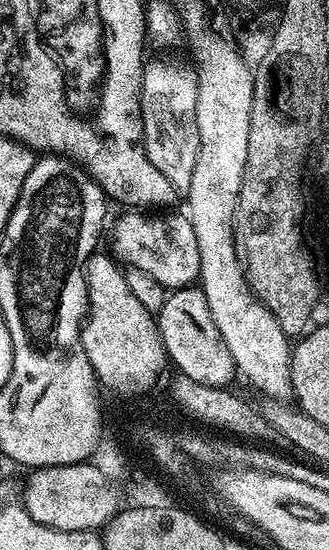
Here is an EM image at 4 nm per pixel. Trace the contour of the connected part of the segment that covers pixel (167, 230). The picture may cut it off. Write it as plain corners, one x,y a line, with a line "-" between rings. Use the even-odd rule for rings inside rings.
133,210
125,215
129,216
123,217
113,228
113,244
117,247
116,255
122,261
129,260
125,262
143,270
143,274
151,274
151,278
155,278
155,282
162,284
166,290
192,285
200,277
199,246
188,215
173,216
169,224
161,214

